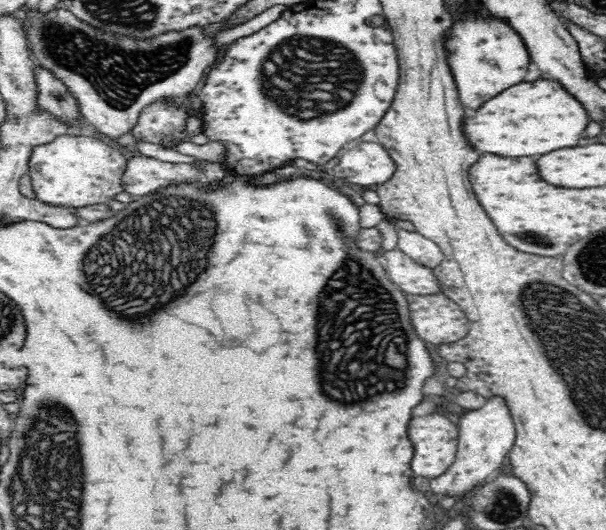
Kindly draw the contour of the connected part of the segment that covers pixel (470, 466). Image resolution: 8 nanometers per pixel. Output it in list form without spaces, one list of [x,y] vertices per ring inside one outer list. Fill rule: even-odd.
[[[503,397],[487,399],[485,405],[476,410],[467,410],[459,418],[458,450],[453,464],[437,478],[430,479],[430,490],[456,499],[466,496],[469,490],[483,484],[499,472],[503,458],[508,456],[515,442],[516,431],[509,407]]]

